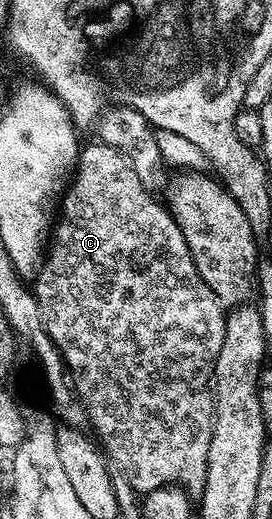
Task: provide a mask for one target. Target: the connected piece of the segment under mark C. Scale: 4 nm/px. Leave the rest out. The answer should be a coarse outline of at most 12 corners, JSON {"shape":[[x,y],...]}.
{"shape":[[93,141],[32,290],[109,462],[206,488],[226,311]]}

